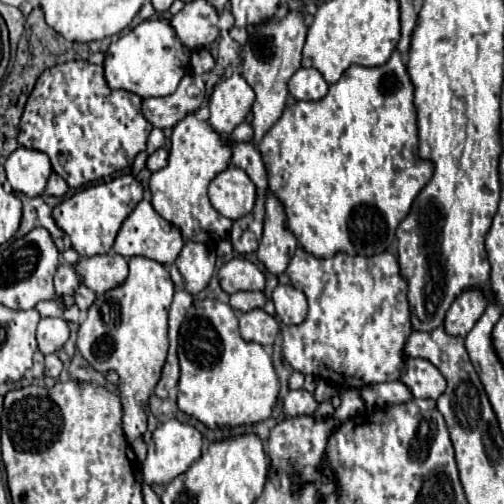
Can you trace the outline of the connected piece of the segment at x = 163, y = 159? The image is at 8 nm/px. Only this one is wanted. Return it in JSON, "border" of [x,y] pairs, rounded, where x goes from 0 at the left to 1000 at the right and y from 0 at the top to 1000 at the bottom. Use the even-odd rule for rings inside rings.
{"border":[[[312,296],[308,304],[300,304],[300,308],[292,312],[292,335],[296,335],[296,339],[315,339],[315,335],[323,335],[323,331],[331,327],[331,312],[335,312],[335,304],[331,304],[327,296]]]}

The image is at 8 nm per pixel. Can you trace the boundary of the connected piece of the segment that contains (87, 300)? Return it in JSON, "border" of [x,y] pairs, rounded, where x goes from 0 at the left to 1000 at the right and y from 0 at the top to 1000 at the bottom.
{"border":[[[157,565],[157,573],[149,577],[149,601],[153,601],[153,609],[169,621],[185,605],[185,597],[188,597],[188,581],[177,569]]]}

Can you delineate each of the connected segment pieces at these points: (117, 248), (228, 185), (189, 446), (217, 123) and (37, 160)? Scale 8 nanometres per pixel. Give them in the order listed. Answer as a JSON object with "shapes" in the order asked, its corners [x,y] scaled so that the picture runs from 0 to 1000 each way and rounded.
{"shapes":[[[[284,395],[268,415],[264,423],[244,438],[240,454],[236,454],[236,466],[228,474],[228,486],[224,486],[224,498],[244,506],[244,510],[264,510],[264,506],[284,506],[284,510],[296,510],[304,518],[315,518],[323,526],[339,526],[359,490],[363,490],[363,466],[355,458],[355,450],[331,442],[300,407],[300,399]]],[[[454,331],[415,367],[415,395],[423,411],[462,438],[498,423],[506,391],[506,367],[490,351],[490,343],[470,331]]],[[[331,831],[323,835],[308,855],[304,855],[304,883],[292,895],[292,911],[284,915],[284,954],[296,962],[327,962],[339,950],[347,950],[351,942],[359,942],[363,935],[371,935],[371,927],[379,927],[379,919],[387,911],[395,911],[403,891],[403,863],[371,839],[359,839],[351,831]]],[[[474,145],[446,149],[427,173],[415,192],[415,248],[431,264],[454,268],[474,244],[482,244],[486,228],[498,220],[506,200],[502,177]]],[[[34,292],[10,323],[14,359],[22,363],[26,379],[46,383],[54,391],[85,387],[101,339],[105,335],[89,304],[50,292]]]]}

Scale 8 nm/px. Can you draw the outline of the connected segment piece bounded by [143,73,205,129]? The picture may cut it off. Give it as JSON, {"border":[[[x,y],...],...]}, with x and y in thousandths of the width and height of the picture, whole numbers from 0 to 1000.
{"border":[[[375,145],[359,157],[347,185],[327,192],[284,196],[284,232],[312,256],[343,252],[371,224],[395,216],[407,192],[407,165],[399,149]]]}

